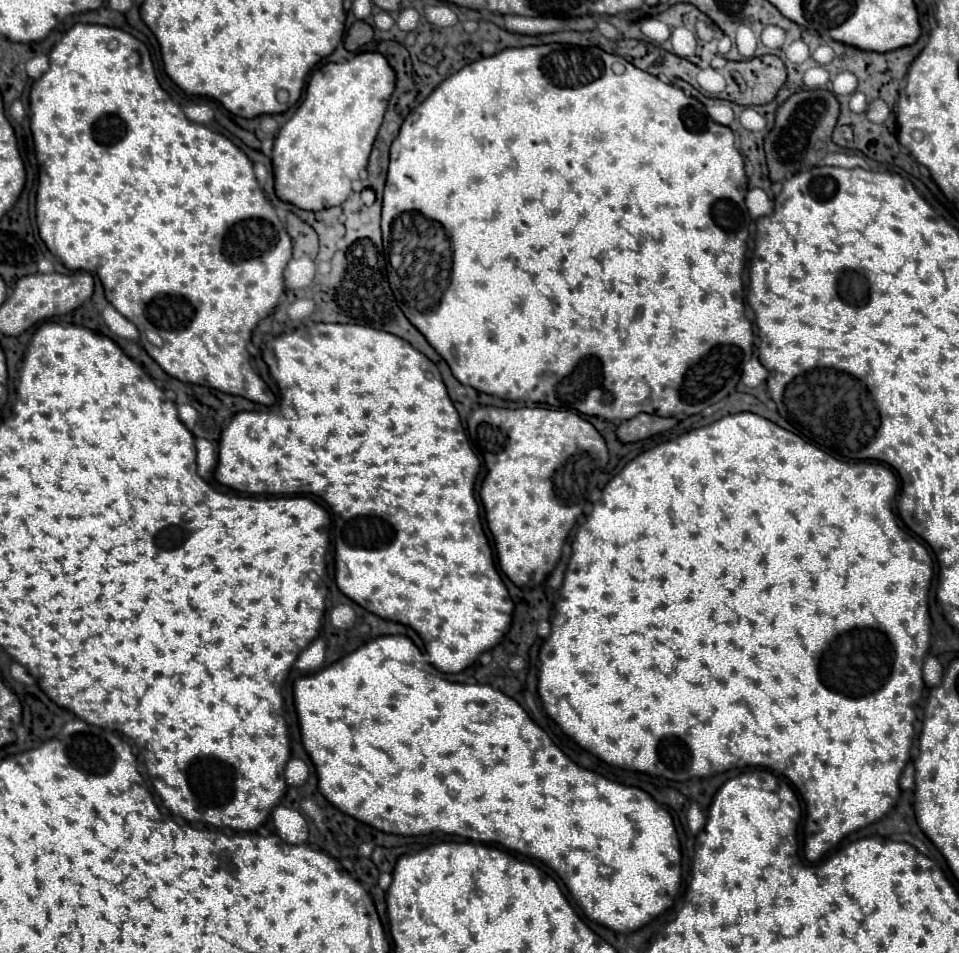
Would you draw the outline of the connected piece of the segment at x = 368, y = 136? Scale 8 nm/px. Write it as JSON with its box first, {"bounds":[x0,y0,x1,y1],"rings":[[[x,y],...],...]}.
{"bounds":[272,52,396,210],"rings":[[[360,52],[342,64],[328,62],[318,68],[306,86],[304,102],[274,140],[272,164],[278,198],[304,210],[340,206],[352,192],[352,180],[368,164],[394,88],[396,74],[380,52]]]}

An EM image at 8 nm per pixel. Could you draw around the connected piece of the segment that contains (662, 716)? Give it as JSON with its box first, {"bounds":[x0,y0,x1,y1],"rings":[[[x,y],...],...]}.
{"bounds":[538,412,932,862],"rings":[[[738,412],[732,416],[724,416],[708,426],[702,426],[698,430],[686,432],[678,436],[676,440],[668,440],[664,444],[654,446],[652,450],[642,452],[636,456],[630,464],[622,468],[620,474],[616,474],[602,490],[602,498],[594,504],[594,510],[588,514],[586,522],[578,528],[576,538],[574,538],[574,556],[570,558],[570,564],[564,574],[564,586],[560,592],[560,600],[556,604],[556,618],[552,620],[552,634],[540,648],[540,676],[538,676],[538,692],[542,698],[542,704],[546,712],[554,718],[554,722],[568,734],[572,736],[584,750],[596,754],[600,760],[604,760],[610,766],[618,768],[628,768],[628,770],[638,770],[638,772],[648,772],[656,776],[664,776],[668,780],[690,780],[690,778],[702,778],[710,774],[718,774],[730,768],[742,768],[742,766],[764,766],[770,768],[772,772],[788,778],[800,796],[806,802],[806,848],[804,856],[808,862],[820,862],[826,854],[836,848],[844,836],[850,832],[856,832],[876,820],[880,820],[886,812],[896,804],[900,796],[900,776],[910,760],[910,748],[914,740],[914,720],[916,720],[916,710],[914,704],[922,698],[922,664],[924,656],[929,651],[930,646],[930,614],[928,614],[928,588],[932,580],[932,558],[928,550],[908,532],[904,532],[892,512],[892,502],[898,494],[900,483],[895,472],[880,462],[866,461],[843,461],[836,460],[834,456],[826,454],[824,450],[808,444],[800,436],[780,428],[778,424],[752,414],[752,412]]]}

